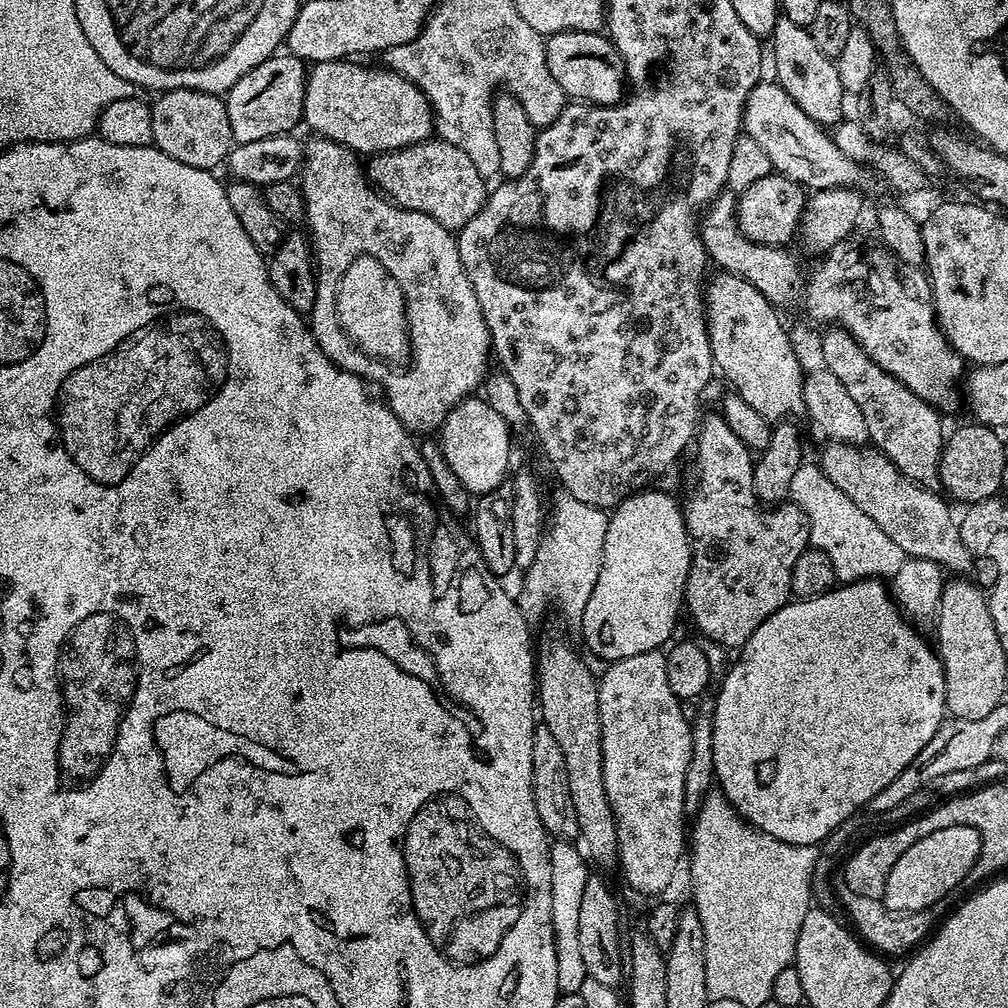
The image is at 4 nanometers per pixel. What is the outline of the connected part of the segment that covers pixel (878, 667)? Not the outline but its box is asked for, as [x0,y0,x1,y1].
[711,578,946,845]

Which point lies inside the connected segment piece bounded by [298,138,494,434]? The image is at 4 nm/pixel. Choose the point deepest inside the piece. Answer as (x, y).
(347, 217)

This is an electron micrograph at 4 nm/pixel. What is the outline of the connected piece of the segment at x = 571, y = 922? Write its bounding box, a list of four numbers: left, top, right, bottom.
[548,838,590,994]

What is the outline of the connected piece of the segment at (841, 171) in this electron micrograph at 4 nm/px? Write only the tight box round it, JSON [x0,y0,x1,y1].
[742,82,870,192]

